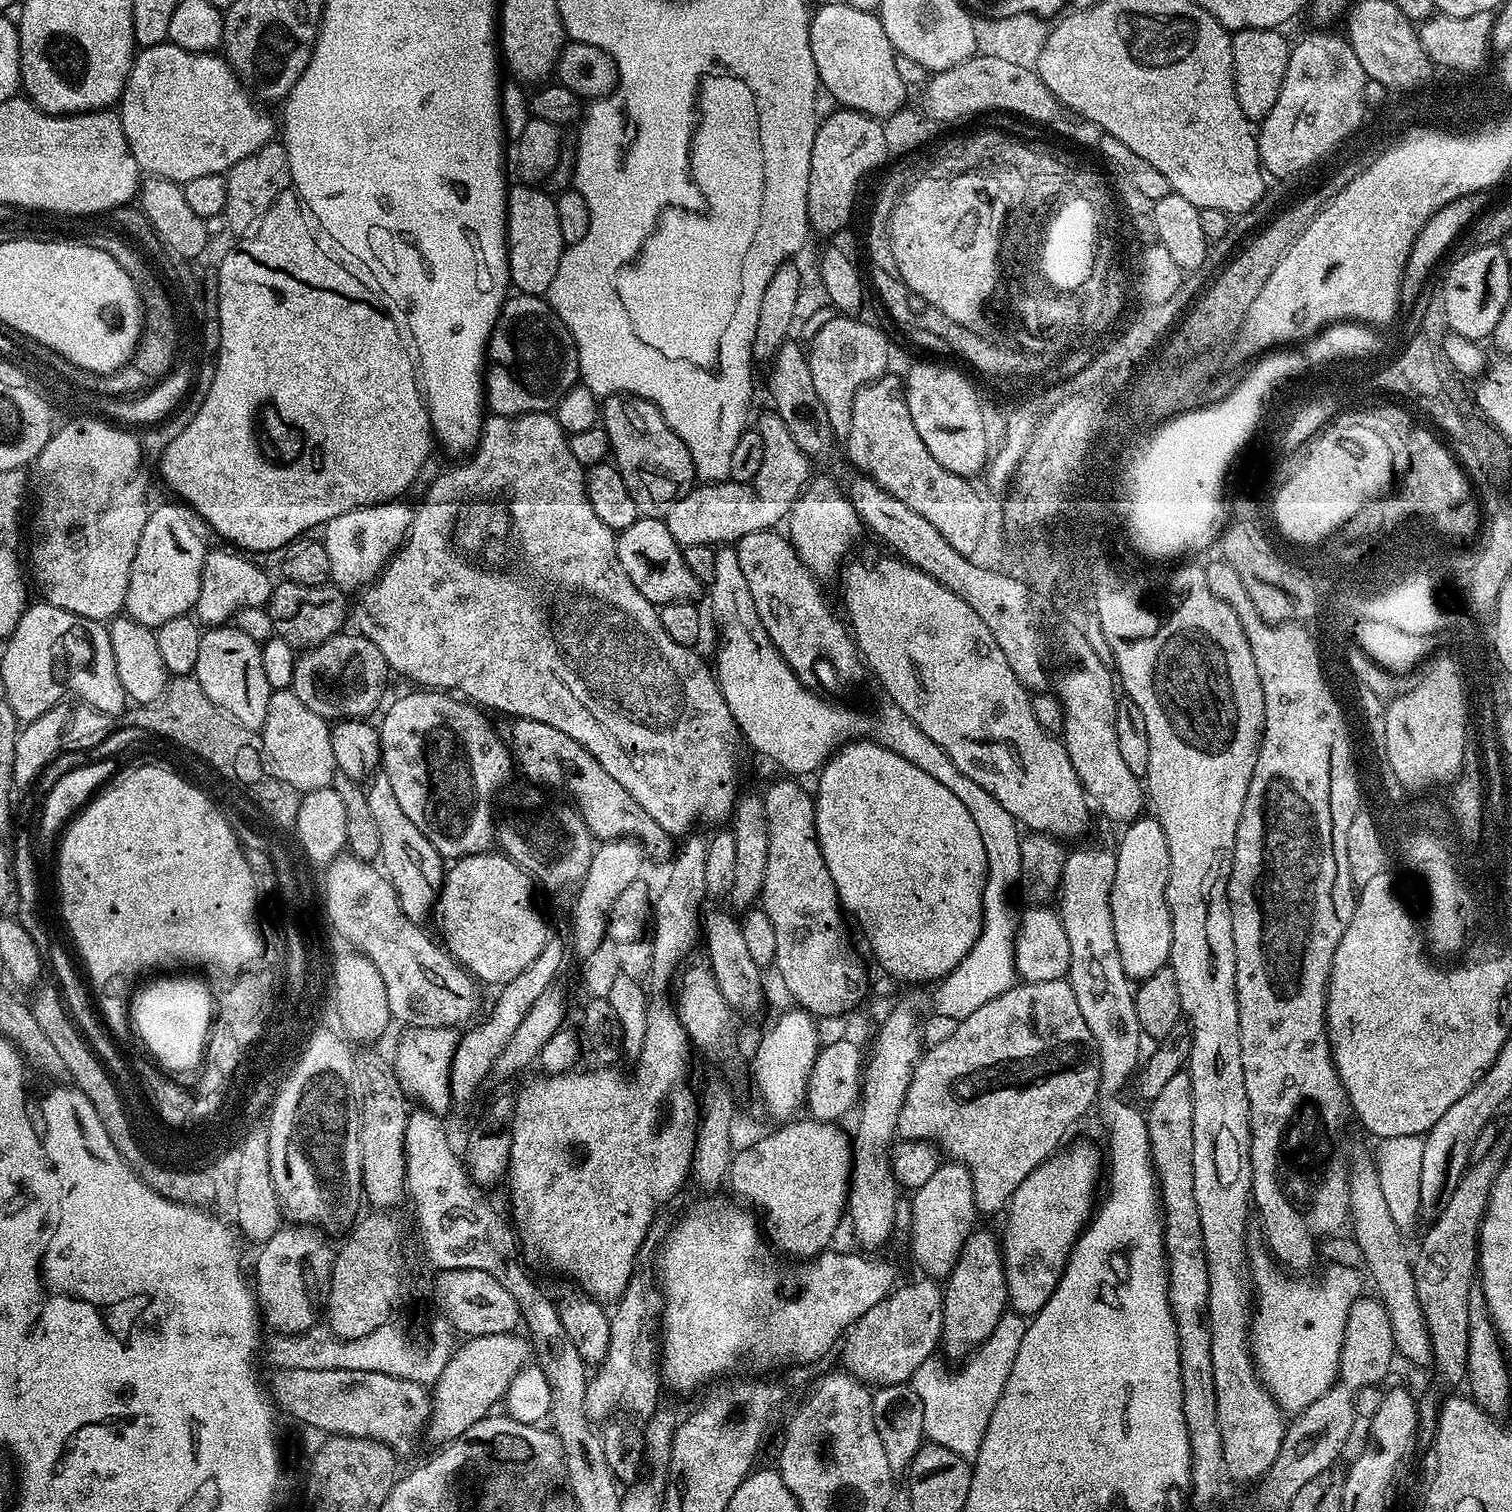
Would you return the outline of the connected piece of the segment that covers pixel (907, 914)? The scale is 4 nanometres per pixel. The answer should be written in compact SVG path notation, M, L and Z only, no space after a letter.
M868 738L851 741L833 752L828 763L819 769L819 776L820 781L814 787L816 840L826 862L826 870L830 870L830 878L836 887L841 909L851 919L852 916L856 919L856 924L883 975L892 976L897 982L909 980L912 984L924 984L927 980L943 981L974 946L984 914L984 883L988 873L986 850L982 846L982 834L978 834L978 826L974 826L974 818L970 818L970 810L966 810L960 799L955 794L950 794L950 790L946 790L946 786L942 786L938 778L930 778L930 774L926 774L926 770L918 770L914 762L906 762L906 758Z

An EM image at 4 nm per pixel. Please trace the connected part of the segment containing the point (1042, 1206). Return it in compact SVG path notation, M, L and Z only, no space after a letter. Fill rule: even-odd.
M1080 1144L1077 1148L1065 1147L1063 1150L1057 1151L1055 1154L1043 1160L1039 1166L1032 1171L1031 1174L1022 1182L1022 1186L1018 1186L1018 1190L1012 1195L1008 1201L1006 1209L1006 1217L1008 1216L1008 1226L1005 1228L1002 1236L1002 1251L1004 1253L1004 1277L1006 1278L1006 1286L1008 1287L1008 1302L1011 1311L1020 1313L1025 1318L1031 1318L1042 1310L1042 1306L1046 1306L1046 1302L1050 1298L1050 1294L1054 1294L1056 1283L1060 1280L1060 1276L1064 1273L1064 1267L1068 1265L1068 1256L1072 1253L1072 1248L1076 1245L1076 1239L1080 1233L1088 1227L1088 1221L1094 1212L1094 1205L1098 1200L1098 1192L1096 1196L1096 1183L1102 1180L1102 1152L1095 1148L1092 1144Z

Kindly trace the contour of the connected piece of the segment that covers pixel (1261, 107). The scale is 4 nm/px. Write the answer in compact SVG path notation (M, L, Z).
M1241 28L1231 33L1236 97L1238 106L1242 106L1242 114L1246 114L1249 121L1263 120L1266 114L1270 114L1274 102L1278 102L1290 51L1290 40L1282 33L1275 28Z

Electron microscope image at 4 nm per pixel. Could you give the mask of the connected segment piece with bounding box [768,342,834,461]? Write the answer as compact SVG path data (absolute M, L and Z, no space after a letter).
M792 343L782 345L770 361L768 392L772 395L771 407L782 418L786 430L790 430L790 438L794 438L800 449L816 461L831 454L834 433L822 398L818 398L818 390L814 390L814 374L810 374L805 349Z

